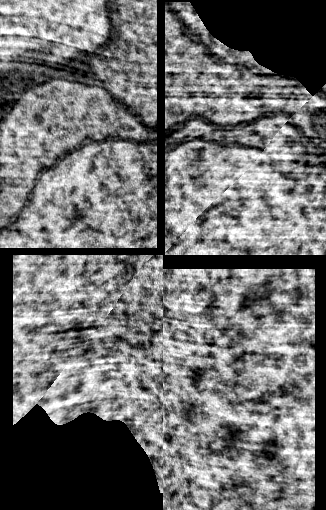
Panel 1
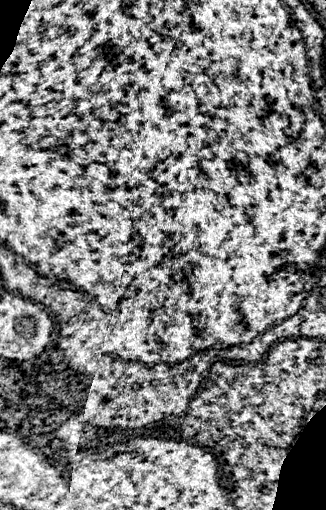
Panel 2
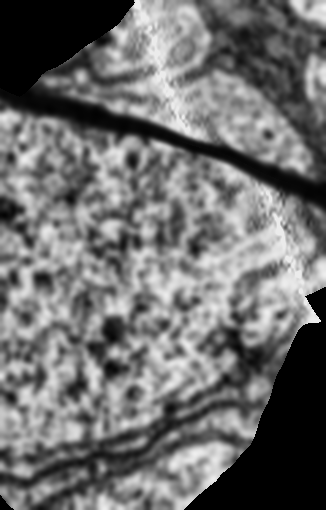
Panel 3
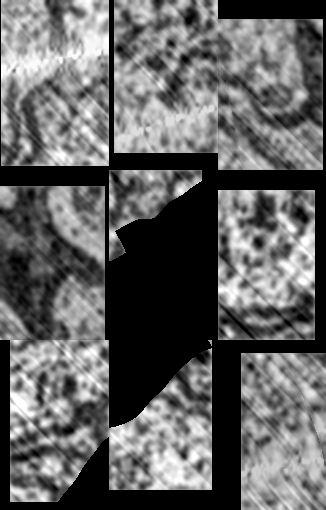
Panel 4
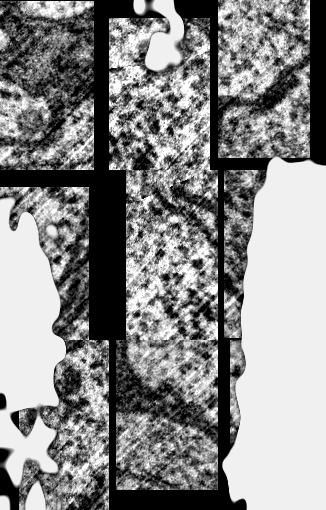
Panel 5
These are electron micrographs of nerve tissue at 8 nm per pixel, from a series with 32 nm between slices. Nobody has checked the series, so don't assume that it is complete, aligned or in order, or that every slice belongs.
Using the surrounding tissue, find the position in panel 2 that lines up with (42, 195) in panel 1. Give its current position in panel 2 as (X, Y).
(103, 293)

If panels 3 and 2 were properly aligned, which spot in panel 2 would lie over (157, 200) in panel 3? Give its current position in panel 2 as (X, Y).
(141, 246)

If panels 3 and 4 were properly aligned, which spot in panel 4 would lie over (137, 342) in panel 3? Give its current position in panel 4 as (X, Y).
(288, 225)

